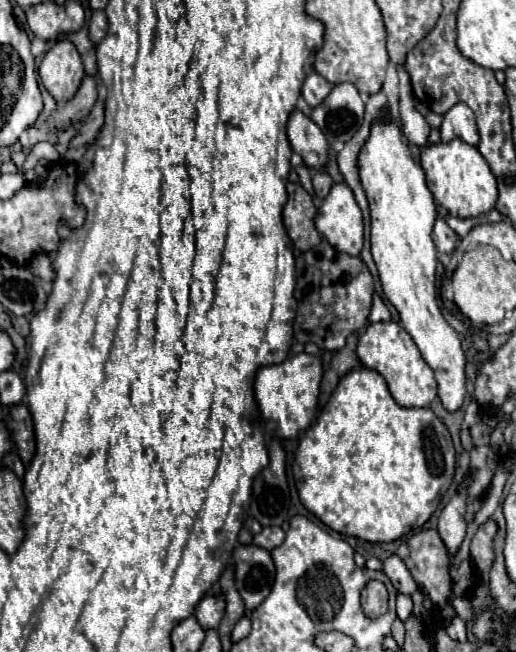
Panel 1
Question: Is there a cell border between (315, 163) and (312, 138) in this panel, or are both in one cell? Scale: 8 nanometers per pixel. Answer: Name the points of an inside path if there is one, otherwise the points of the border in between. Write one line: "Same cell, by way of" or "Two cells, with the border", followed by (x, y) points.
Same cell, by way of (317, 163), (323, 157)

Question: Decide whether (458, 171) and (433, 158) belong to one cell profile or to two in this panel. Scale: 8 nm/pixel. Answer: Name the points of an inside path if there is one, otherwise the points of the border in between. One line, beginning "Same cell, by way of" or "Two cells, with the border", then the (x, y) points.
Same cell, by way of (445, 150)

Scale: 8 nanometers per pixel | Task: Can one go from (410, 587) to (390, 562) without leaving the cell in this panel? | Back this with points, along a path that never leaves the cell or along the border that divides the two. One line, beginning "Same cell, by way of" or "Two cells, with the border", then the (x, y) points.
Same cell, by way of (401, 573)

